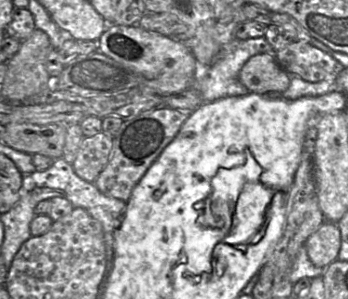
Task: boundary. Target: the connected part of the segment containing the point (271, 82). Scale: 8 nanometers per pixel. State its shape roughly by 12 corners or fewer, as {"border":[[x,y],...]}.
{"border":[[274,54],[252,56],[239,80],[249,92],[282,93],[289,74]]}

